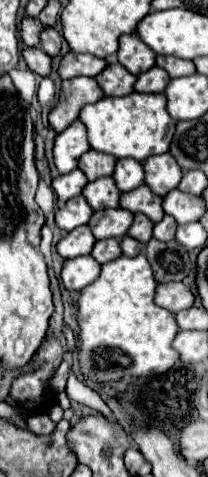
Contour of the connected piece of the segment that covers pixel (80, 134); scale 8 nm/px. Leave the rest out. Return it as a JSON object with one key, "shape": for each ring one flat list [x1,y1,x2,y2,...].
{"shape":[[74,121,68,129,58,133,54,143,54,165,60,173,70,173,78,167,82,153,90,149,86,139,86,127,80,121]]}

